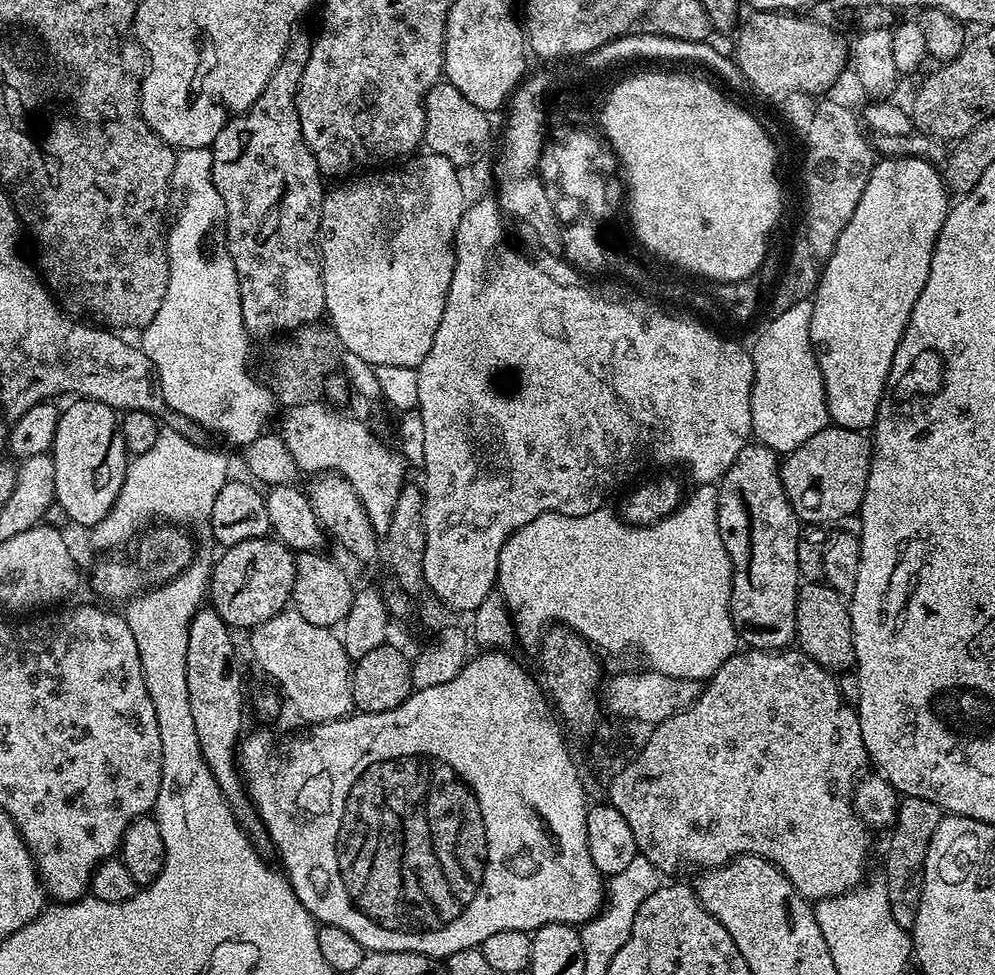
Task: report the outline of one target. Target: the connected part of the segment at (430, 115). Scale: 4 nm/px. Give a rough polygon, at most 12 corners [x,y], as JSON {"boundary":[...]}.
{"boundary":[[462,90],[424,95],[424,144],[457,169],[492,148],[492,124]]}

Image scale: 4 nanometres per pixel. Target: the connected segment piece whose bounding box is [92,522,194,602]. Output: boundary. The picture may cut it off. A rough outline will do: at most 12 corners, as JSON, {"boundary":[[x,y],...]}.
{"boundary":[[161,523],[132,556],[109,555],[93,570],[101,601],[127,602],[192,563],[183,527]]}

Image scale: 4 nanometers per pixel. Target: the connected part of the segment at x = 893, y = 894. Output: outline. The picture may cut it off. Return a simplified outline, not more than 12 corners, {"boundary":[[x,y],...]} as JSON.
{"boundary":[[899,801],[882,879],[894,922],[918,918],[926,850],[942,810]]}

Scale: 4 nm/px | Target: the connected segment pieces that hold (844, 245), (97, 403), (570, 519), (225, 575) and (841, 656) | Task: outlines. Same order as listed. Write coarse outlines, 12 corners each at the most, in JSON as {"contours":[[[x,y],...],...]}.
{"contours":[[[877,159],[810,338],[835,427],[875,425],[950,192]],[[76,398],[50,455],[56,503],[96,527],[130,454],[117,409]],[[720,492],[671,516],[543,512],[496,583],[553,626],[707,682],[734,655]],[[259,536],[229,544],[207,599],[229,628],[289,607],[296,556]],[[821,581],[796,599],[796,642],[823,668],[855,665],[847,601]]]}

